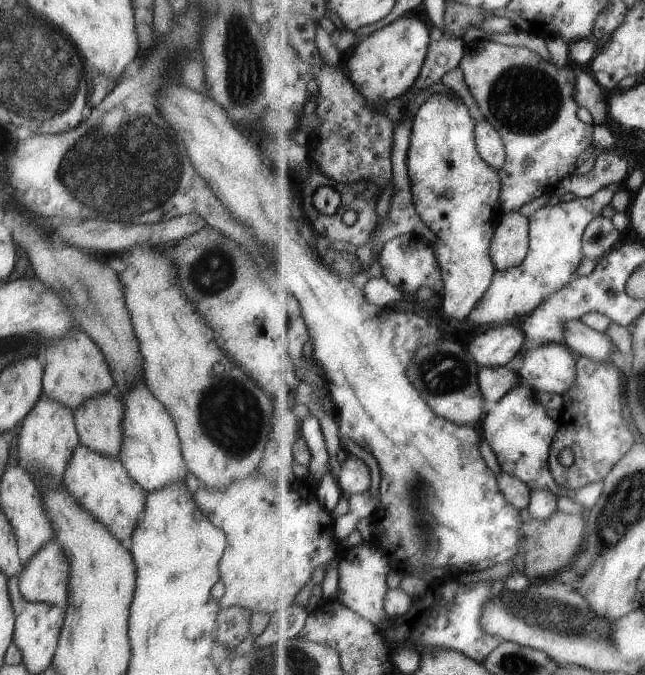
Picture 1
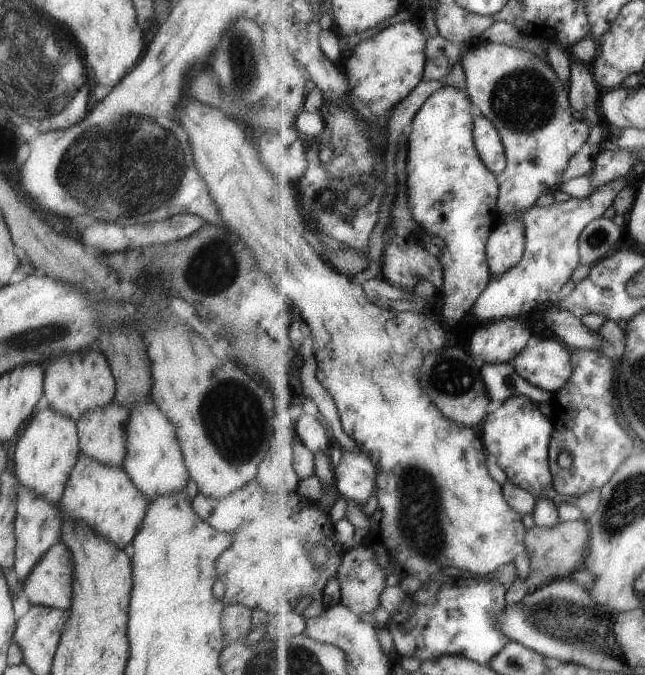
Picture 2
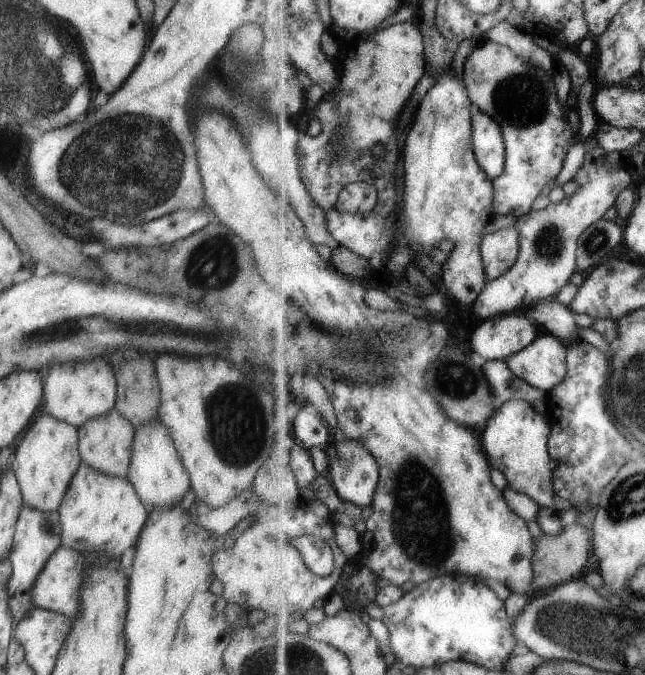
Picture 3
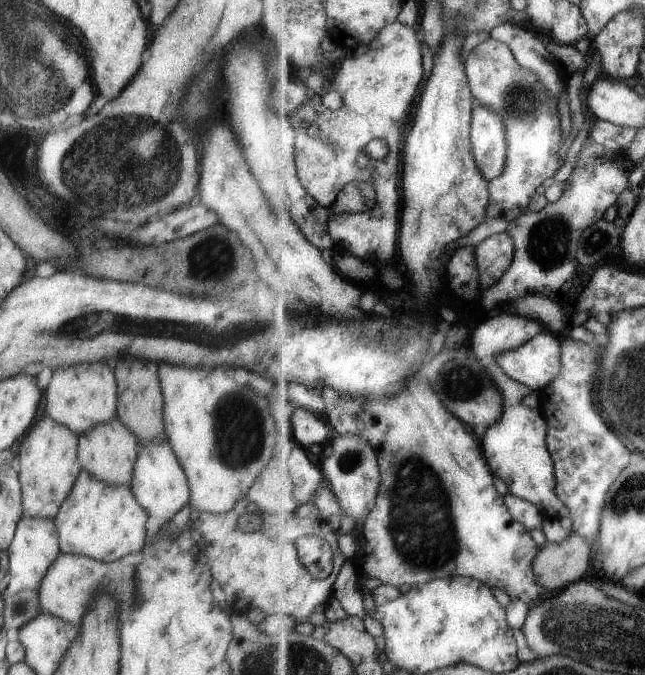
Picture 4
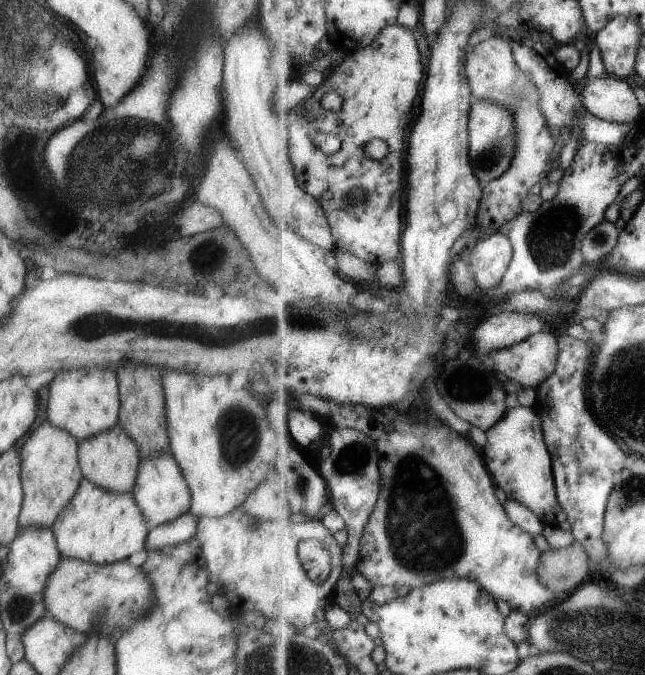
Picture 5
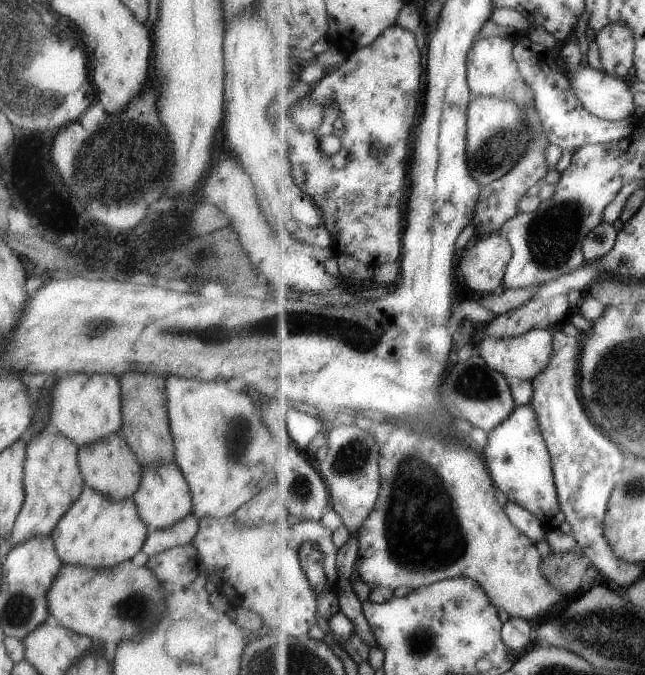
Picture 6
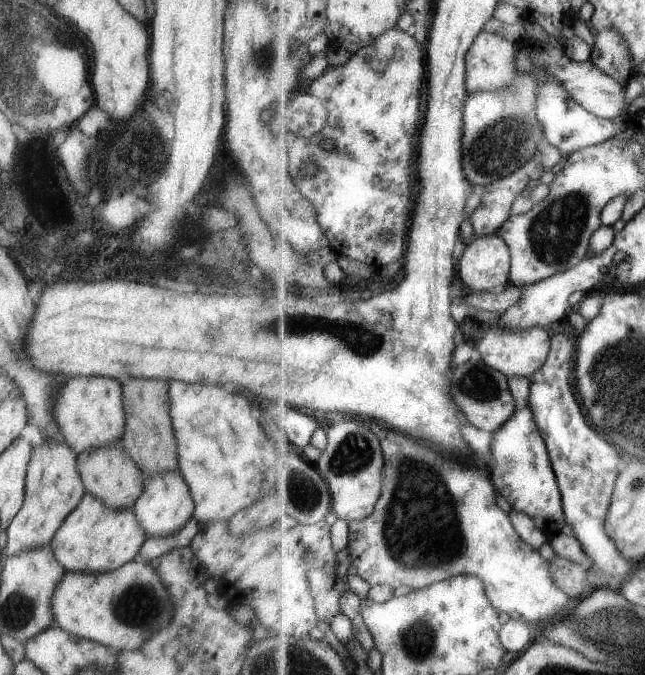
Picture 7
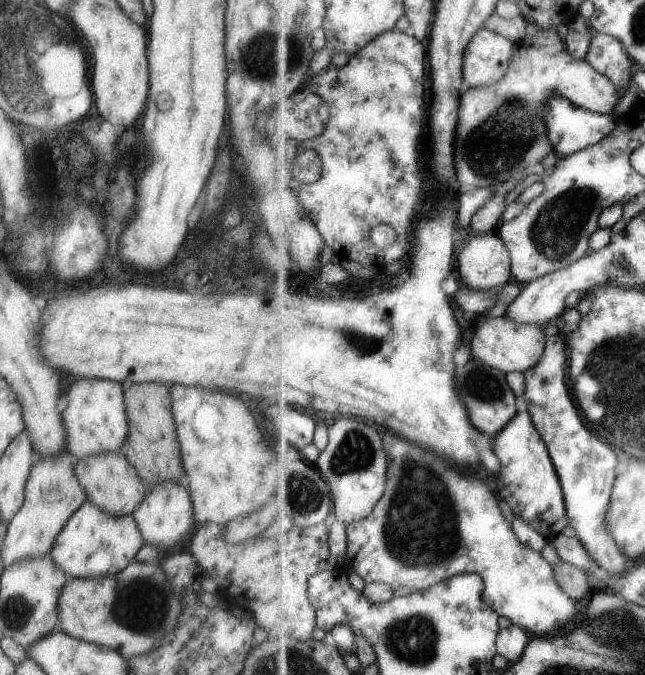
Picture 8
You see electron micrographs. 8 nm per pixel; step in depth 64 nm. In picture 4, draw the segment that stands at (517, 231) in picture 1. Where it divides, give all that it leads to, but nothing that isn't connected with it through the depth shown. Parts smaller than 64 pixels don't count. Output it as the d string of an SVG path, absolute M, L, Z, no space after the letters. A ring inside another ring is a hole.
M507 230L496 233L476 246L476 257L484 290L499 282L512 266L516 258L516 243Z

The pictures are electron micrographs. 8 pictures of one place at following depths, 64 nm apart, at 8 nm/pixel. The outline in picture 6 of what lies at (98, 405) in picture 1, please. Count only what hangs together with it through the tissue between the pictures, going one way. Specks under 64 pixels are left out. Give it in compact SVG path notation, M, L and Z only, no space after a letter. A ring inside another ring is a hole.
M120 429L105 436L104 439L80 446L76 452L76 461L84 484L110 499L118 501L127 497L132 498L132 494L137 490L142 467L133 451L130 450Z

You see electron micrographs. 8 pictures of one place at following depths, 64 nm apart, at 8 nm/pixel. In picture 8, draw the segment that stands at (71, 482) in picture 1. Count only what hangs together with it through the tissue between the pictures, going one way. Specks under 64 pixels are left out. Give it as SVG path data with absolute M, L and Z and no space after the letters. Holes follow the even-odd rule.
M86 498L57 533L48 553L66 577L97 578L116 575L134 560L143 543L132 515L107 514Z

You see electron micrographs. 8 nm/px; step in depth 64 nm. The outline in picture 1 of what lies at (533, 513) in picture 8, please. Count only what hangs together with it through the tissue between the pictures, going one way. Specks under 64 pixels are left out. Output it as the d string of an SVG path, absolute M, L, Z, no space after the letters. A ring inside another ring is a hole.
M517 385L505 396L498 400L495 408L485 414L483 422L479 428L481 434L489 442L493 452L497 456L497 461L501 470L520 478L531 487L531 490L543 487L549 489L555 496L567 496L577 504L583 504L583 511L587 512L597 504L597 500L603 494L604 482L589 484L583 488L583 498L575 498L575 492L563 488L553 476L550 467L550 456L552 455L552 444L556 439L557 431L560 430L560 420L553 420L547 414L547 407L540 401L536 395L535 389L527 385Z

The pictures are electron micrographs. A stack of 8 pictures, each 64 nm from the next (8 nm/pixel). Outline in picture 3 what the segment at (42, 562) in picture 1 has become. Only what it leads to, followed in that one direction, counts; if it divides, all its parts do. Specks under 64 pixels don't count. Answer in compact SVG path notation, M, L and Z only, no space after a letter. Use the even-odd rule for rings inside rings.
M60 544L37 574L30 588L30 602L35 607L61 613L72 620L77 612L82 572L86 566L80 552L65 548Z

